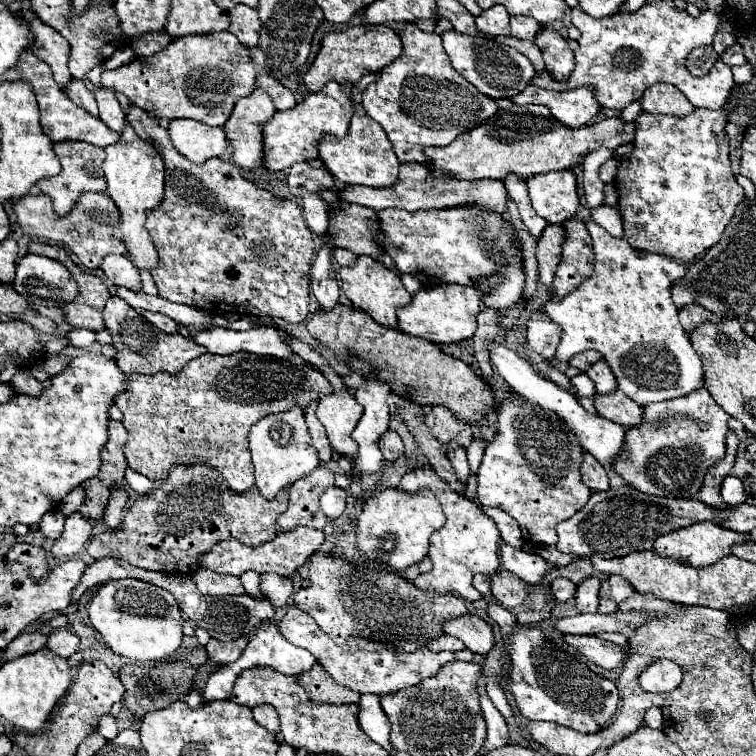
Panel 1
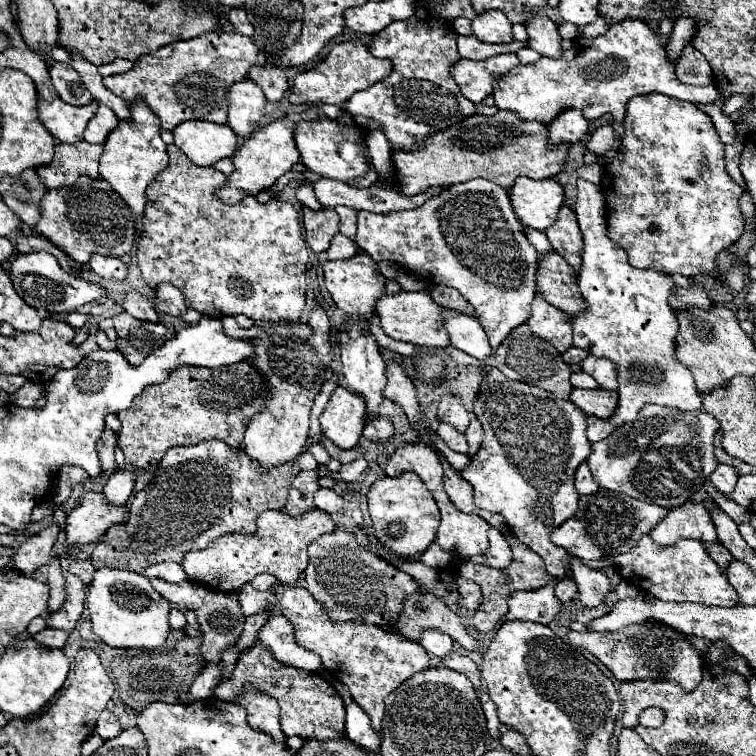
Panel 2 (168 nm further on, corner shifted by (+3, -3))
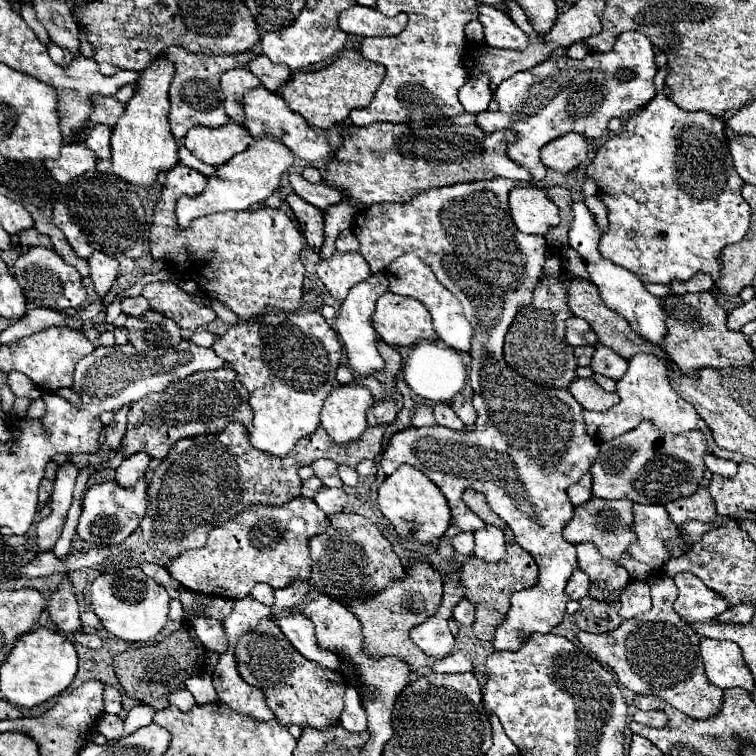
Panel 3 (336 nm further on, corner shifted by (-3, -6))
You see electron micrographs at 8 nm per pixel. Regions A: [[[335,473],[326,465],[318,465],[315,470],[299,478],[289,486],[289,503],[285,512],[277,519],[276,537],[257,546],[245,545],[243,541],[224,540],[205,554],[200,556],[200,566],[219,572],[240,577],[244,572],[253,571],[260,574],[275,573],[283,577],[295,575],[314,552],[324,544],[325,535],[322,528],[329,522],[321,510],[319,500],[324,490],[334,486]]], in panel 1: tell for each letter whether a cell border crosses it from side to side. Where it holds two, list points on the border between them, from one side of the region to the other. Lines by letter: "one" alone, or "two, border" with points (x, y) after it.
A: two, border (322, 530), (310, 525), (300, 524), (277, 531)

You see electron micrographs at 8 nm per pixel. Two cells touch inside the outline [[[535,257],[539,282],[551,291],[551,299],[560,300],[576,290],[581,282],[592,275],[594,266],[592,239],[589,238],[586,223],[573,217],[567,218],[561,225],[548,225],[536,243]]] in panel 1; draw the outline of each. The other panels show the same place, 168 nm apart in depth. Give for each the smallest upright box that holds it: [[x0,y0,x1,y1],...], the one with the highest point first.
[[551,217,593,300],[535,224,564,291]]

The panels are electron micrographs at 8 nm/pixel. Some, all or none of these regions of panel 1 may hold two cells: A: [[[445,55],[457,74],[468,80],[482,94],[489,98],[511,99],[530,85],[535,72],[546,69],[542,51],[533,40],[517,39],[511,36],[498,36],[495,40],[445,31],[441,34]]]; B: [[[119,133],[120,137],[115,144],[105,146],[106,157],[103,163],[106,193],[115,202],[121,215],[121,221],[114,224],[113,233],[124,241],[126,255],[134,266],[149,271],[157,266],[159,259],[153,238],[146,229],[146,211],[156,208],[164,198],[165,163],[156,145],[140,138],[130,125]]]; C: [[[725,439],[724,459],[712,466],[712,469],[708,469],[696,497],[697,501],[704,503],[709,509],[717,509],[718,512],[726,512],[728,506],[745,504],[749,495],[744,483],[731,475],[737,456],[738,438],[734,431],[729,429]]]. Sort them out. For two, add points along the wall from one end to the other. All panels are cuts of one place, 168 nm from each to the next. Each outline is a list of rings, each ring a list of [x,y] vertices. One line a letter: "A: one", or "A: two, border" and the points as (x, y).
A: two, border (494, 40), (517, 49), (530, 61), (535, 71)
B: one
C: two, border (730, 475), (728, 474), (720, 484), (720, 495), (728, 505)

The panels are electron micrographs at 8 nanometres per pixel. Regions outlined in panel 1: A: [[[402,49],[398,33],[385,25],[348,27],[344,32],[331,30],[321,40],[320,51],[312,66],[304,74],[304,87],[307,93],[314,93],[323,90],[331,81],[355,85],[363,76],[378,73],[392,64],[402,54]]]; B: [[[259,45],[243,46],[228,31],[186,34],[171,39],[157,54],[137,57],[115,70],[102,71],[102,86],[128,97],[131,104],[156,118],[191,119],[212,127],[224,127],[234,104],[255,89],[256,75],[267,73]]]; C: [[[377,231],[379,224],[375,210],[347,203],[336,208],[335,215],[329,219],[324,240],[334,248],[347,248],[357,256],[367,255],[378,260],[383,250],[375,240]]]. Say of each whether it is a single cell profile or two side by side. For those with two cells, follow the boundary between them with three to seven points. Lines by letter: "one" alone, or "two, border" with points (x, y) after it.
A: one
B: one
C: one

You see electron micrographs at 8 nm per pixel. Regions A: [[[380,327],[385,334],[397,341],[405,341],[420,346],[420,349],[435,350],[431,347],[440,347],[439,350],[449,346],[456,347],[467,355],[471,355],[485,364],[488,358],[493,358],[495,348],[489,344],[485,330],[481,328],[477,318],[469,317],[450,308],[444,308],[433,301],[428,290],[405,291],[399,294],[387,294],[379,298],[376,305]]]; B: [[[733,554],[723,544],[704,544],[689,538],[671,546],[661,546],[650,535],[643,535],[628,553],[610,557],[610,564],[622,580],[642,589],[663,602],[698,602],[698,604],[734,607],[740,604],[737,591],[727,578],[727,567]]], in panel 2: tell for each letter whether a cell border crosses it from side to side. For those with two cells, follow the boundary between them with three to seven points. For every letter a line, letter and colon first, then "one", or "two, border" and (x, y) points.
A: two, border (444, 308), (441, 311), (441, 318), (444, 321), (445, 331), (448, 334), (450, 343)
B: two, border (704, 544), (706, 552), (725, 570)

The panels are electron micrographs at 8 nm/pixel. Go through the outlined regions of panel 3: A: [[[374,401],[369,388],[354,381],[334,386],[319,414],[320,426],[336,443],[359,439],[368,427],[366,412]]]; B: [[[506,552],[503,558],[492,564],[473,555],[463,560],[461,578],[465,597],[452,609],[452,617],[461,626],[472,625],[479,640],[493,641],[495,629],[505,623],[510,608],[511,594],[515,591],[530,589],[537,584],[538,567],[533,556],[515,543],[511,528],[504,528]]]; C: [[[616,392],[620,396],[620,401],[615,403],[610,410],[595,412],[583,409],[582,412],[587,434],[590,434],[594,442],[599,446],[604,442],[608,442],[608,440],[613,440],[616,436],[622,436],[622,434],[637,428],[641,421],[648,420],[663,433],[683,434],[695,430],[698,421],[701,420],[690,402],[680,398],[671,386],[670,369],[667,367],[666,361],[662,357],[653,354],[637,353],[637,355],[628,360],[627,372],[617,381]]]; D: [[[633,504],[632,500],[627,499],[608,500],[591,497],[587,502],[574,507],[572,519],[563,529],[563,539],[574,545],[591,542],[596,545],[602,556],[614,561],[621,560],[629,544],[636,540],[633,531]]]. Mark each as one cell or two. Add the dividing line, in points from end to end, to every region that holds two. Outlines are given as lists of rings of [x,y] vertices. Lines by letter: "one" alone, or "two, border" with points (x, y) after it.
A: one
B: two, border (464, 597), (473, 605), (474, 618), (472, 624)
C: one
D: one

